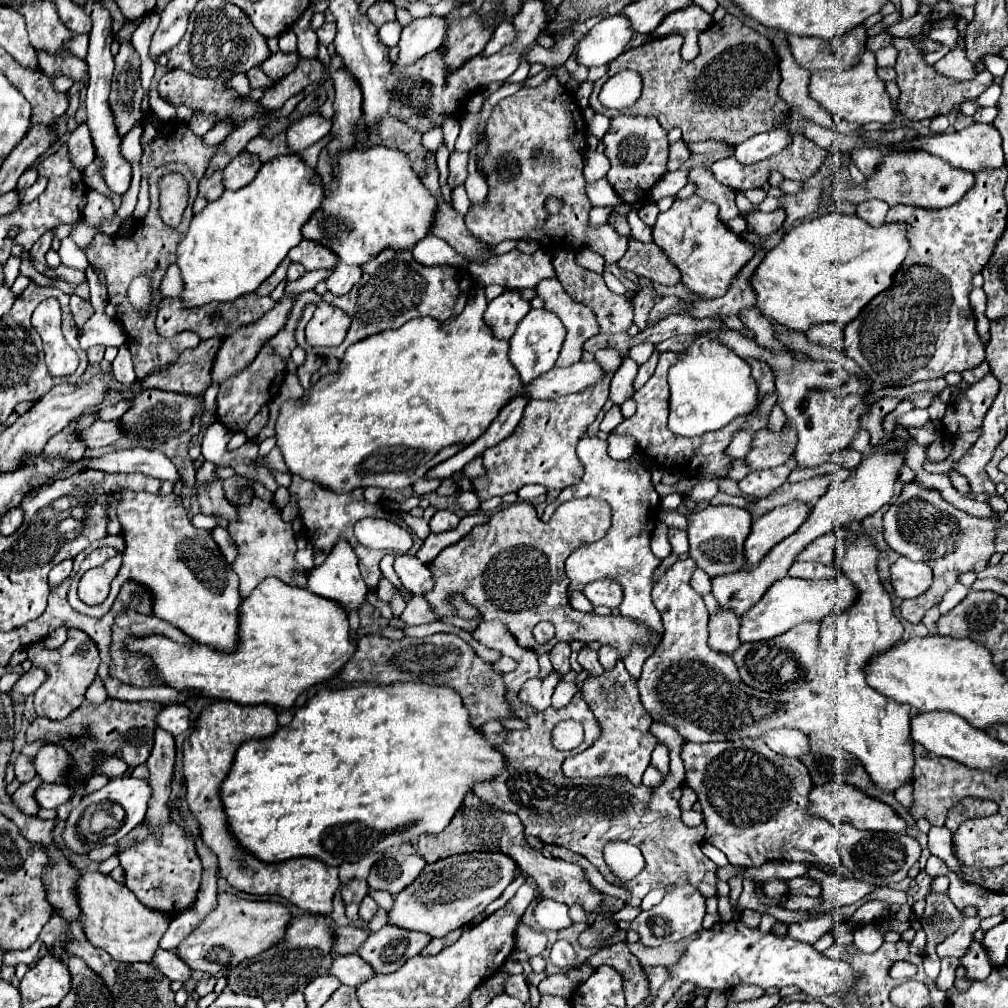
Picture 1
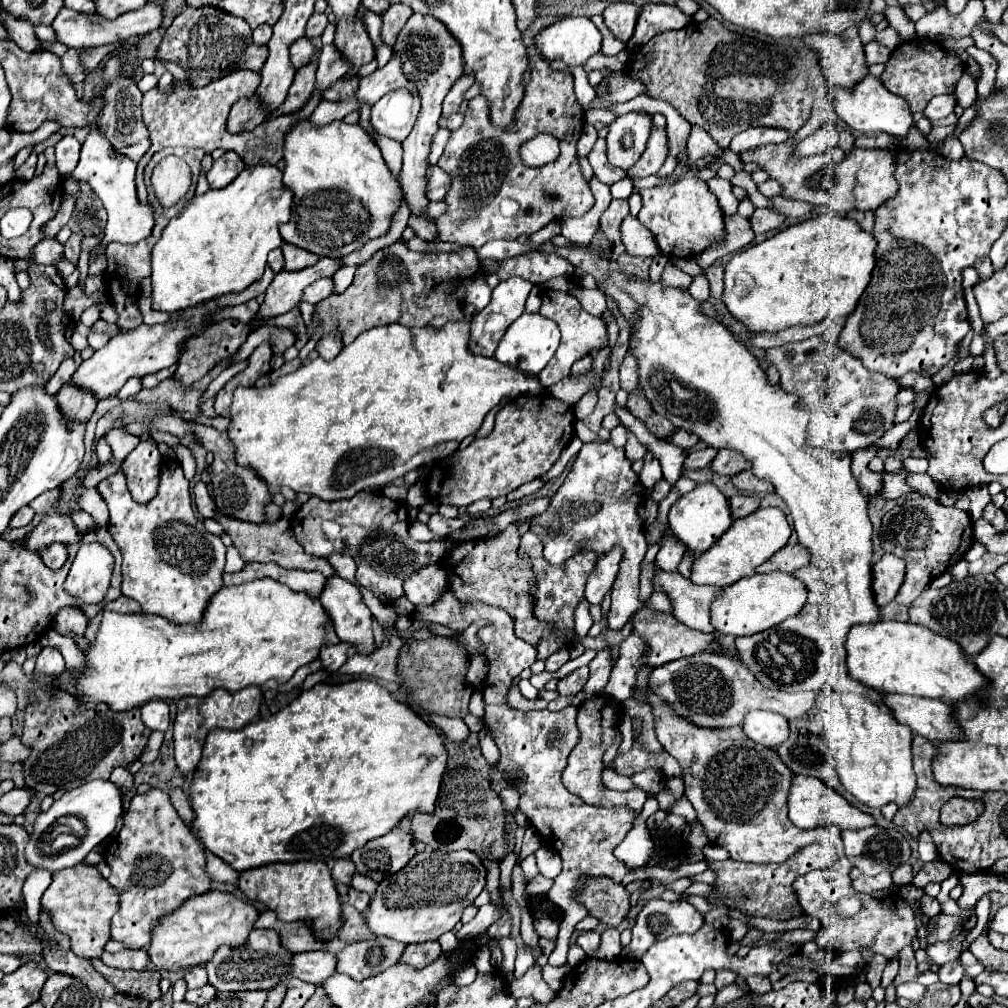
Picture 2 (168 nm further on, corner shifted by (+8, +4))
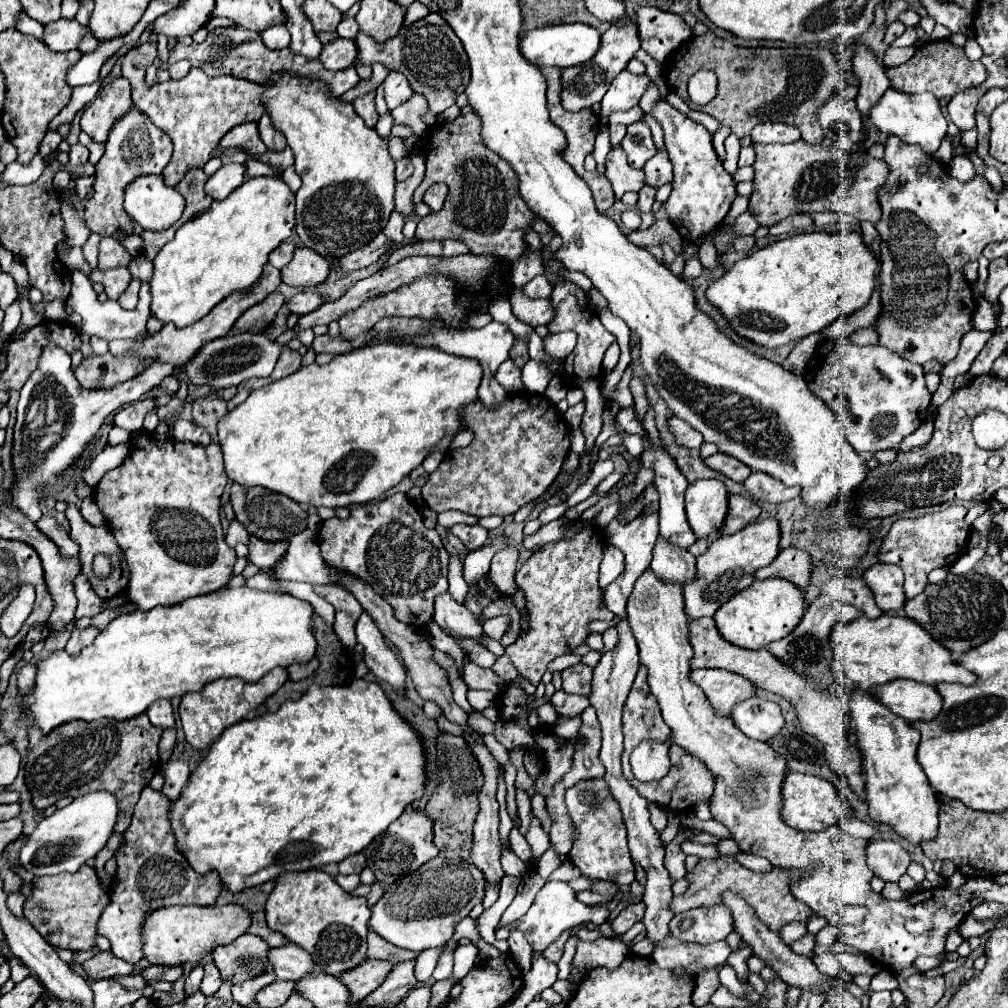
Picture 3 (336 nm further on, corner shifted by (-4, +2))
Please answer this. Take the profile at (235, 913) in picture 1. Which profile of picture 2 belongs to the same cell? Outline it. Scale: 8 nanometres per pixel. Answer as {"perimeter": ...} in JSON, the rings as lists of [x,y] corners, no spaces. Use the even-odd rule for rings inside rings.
{"perimeter":[[[209,890],[205,894],[187,898],[177,910],[173,910],[173,914],[167,914],[161,918],[161,922],[157,922],[157,926],[153,926],[147,954],[159,970],[177,972],[203,966],[215,954],[217,946],[243,944],[253,930],[257,916],[259,914],[251,904],[245,904],[233,894]]]}

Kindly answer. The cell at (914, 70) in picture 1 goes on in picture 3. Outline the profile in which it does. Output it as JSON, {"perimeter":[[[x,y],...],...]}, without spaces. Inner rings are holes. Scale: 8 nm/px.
{"perimeter":[[[937,40],[937,42],[927,42],[917,48],[915,56],[907,60],[901,66],[887,68],[887,78],[891,82],[891,88],[907,94],[923,94],[931,92],[935,94],[937,100],[941,98],[951,98],[959,90],[966,90],[983,83],[987,77],[987,71],[983,64],[978,61],[970,61],[967,58],[959,60],[959,54],[965,54],[963,48],[951,44],[949,40]]]}

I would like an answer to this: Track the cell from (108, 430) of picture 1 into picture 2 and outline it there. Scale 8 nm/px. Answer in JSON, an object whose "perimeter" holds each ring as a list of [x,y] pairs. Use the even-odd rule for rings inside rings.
{"perimeter":[[[163,416],[163,418],[155,418],[153,422],[129,422],[125,432],[127,434],[135,434],[141,436],[145,432],[149,432],[151,428],[159,428],[165,432],[171,432],[173,436],[183,436],[185,432],[193,434],[199,438],[199,442],[211,450],[215,454],[215,462],[211,464],[213,468],[213,500],[217,504],[217,510],[229,518],[237,518],[243,522],[253,522],[253,524],[263,524],[265,522],[265,506],[271,502],[271,492],[267,488],[267,484],[257,478],[249,468],[237,466],[235,464],[235,452],[233,452],[233,444],[227,438],[225,432],[219,432],[211,426],[203,426],[203,424],[195,424],[195,422],[185,422],[177,416]]]}

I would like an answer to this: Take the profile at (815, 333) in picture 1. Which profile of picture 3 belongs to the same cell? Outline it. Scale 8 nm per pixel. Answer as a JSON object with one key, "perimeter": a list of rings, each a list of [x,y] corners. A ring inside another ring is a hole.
{"perimeter":[[[861,328],[861,330],[853,332],[853,336],[849,336],[849,340],[853,344],[877,344],[877,332],[873,332],[873,328]]]}

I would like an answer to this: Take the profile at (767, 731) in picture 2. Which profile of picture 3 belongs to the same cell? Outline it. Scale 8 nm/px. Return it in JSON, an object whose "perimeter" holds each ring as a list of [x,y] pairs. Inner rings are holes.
{"perimeter":[[[763,696],[737,704],[733,710],[733,720],[745,736],[761,742],[769,742],[785,726],[781,708]]]}

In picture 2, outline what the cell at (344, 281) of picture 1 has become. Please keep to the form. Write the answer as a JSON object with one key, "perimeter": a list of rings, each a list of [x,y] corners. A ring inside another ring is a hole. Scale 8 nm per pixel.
{"perimeter":[[[319,278],[317,282],[313,282],[311,286],[305,288],[303,292],[303,302],[309,302],[309,304],[317,304],[319,300],[325,300],[333,290],[333,280],[331,278]]]}

